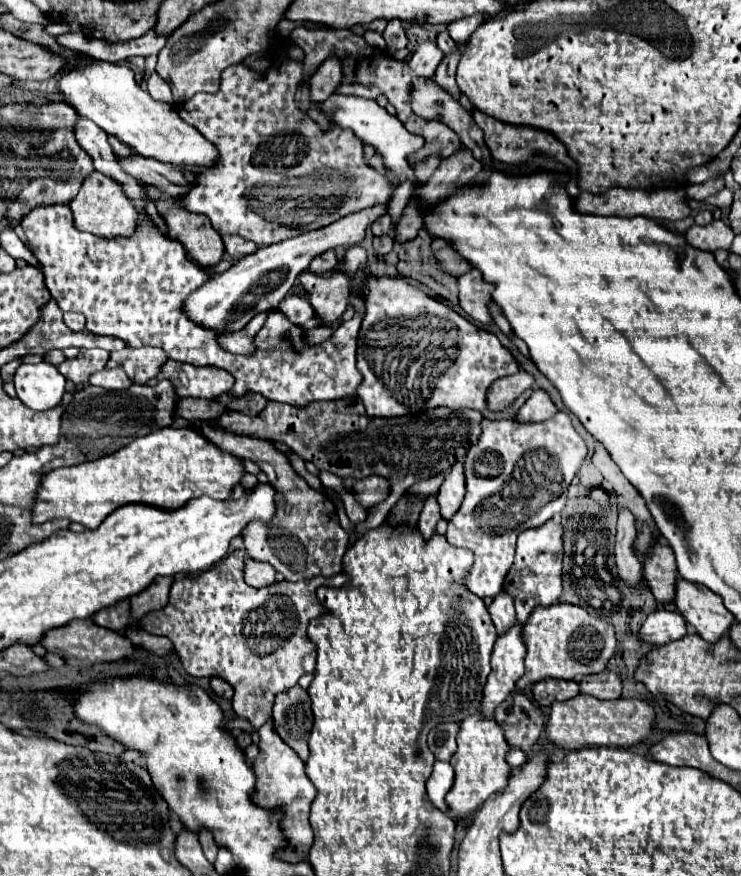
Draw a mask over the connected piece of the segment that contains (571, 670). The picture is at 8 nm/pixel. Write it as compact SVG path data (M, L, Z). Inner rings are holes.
M551 604L545 608L535 608L523 626L523 642L527 646L525 674L517 680L517 688L523 690L543 678L563 678L581 680L587 674L605 670L609 658L615 652L615 632L613 626L587 614L575 604Z

